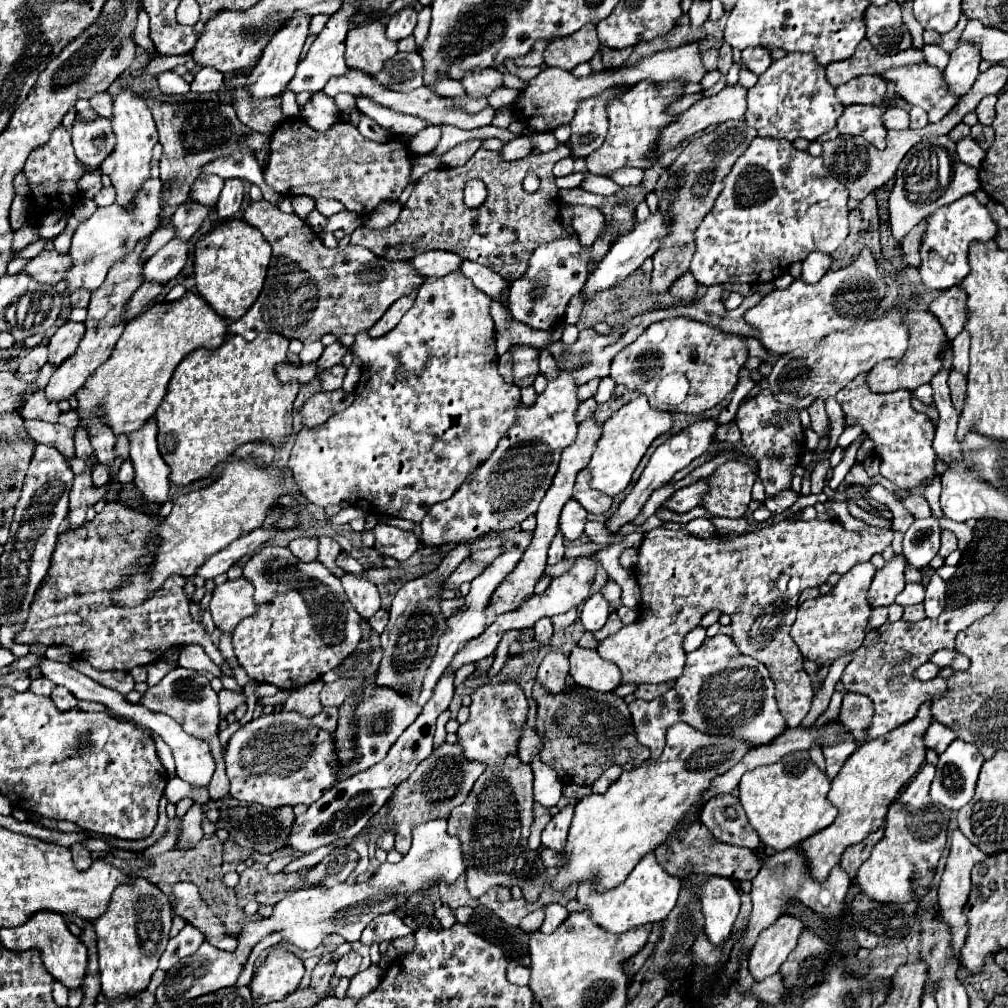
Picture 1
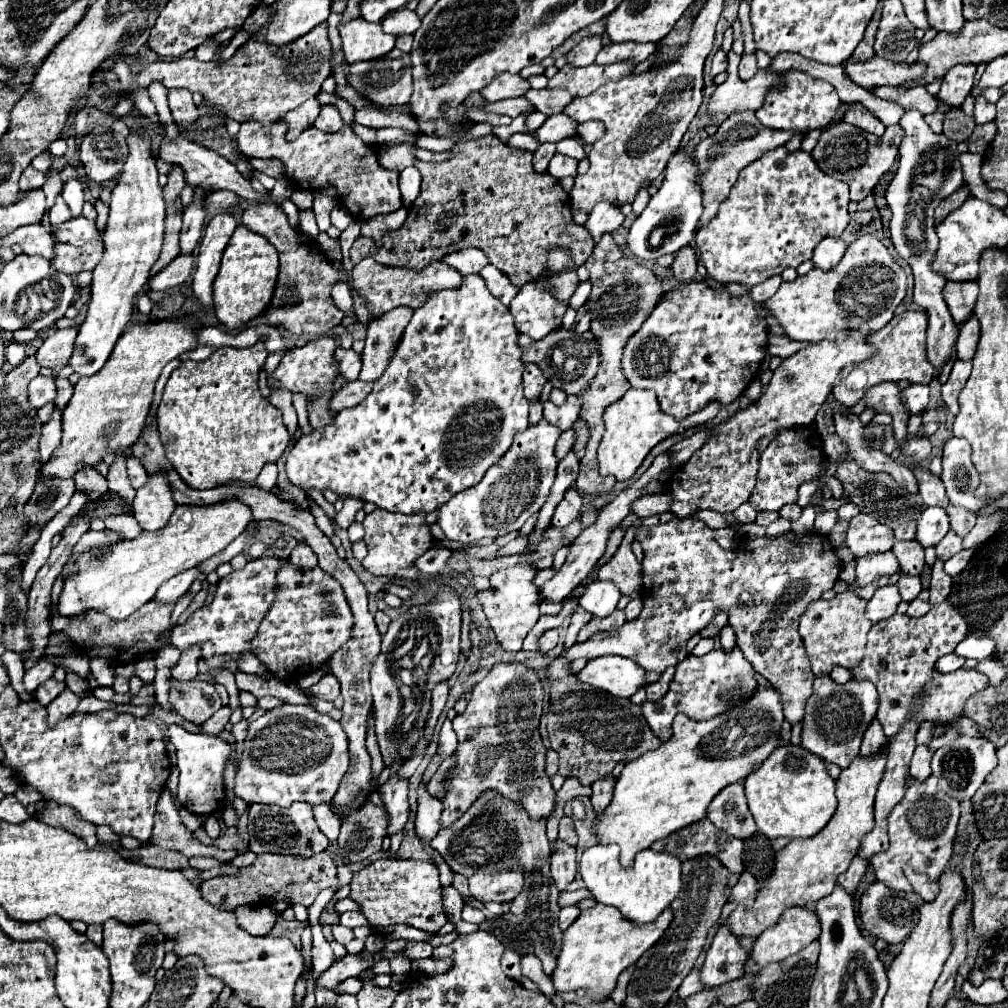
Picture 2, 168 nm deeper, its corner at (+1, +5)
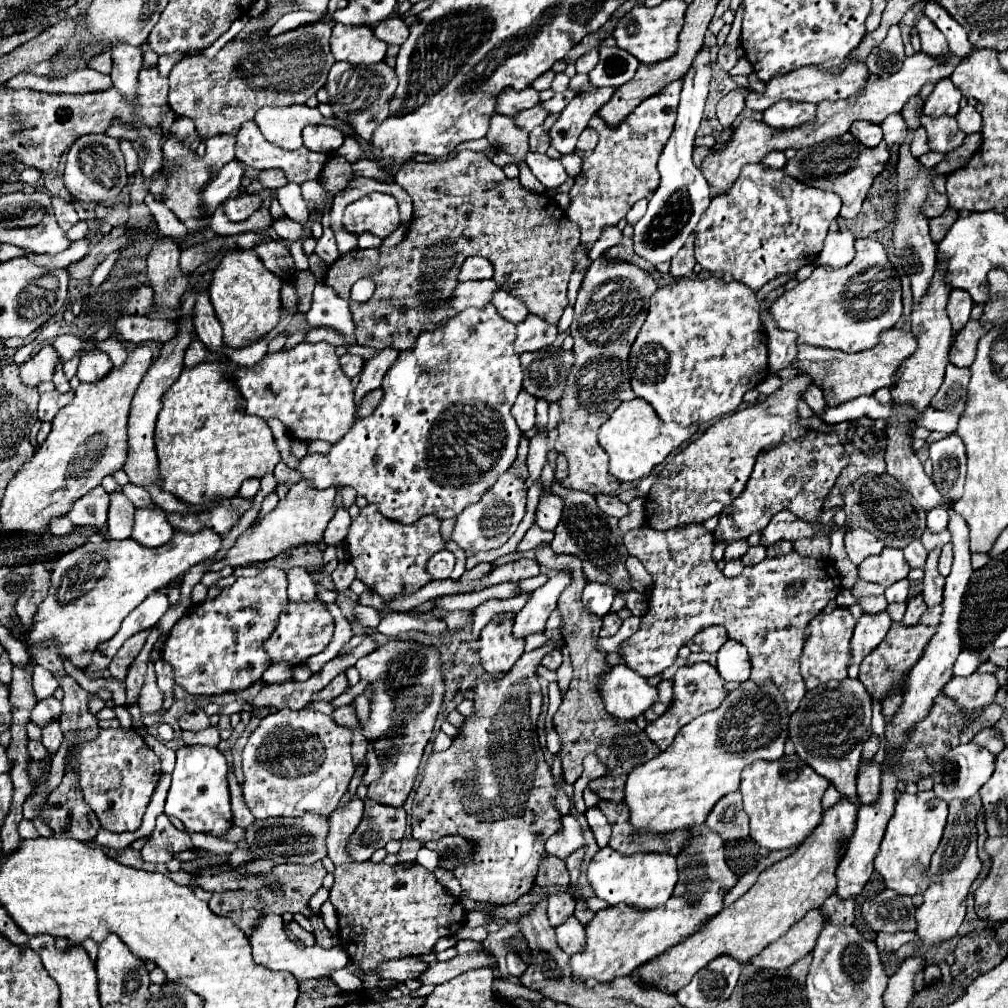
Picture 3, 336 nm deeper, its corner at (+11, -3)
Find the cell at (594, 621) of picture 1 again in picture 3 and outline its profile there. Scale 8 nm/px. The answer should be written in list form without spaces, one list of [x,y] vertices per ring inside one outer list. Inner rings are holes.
[[[588,583],[582,591],[582,605],[594,613],[594,615],[608,615],[610,605],[614,599],[614,589],[610,585],[602,585],[602,583]]]

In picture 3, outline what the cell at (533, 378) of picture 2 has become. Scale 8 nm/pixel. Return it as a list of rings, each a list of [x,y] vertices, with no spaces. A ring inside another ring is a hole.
[[[522,389],[516,403],[514,403],[514,407],[512,407],[512,415],[514,415],[514,419],[516,419],[516,423],[522,431],[528,431],[528,429],[534,427],[534,417],[536,417],[534,405],[536,405],[536,397],[530,397]]]

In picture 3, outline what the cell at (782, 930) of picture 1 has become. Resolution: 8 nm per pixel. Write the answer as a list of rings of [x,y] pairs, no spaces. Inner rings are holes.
[[[818,909],[808,911],[804,919],[794,923],[786,935],[770,943],[760,955],[752,957],[750,963],[762,969],[786,969],[806,953],[814,949],[818,933],[822,931],[824,917]]]

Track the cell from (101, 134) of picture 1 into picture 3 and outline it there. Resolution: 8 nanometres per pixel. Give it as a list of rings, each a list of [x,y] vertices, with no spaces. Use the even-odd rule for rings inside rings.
[[[84,135],[74,141],[66,155],[64,183],[74,199],[102,203],[114,199],[128,183],[128,173],[124,169],[124,157],[118,147],[118,139],[108,135]]]

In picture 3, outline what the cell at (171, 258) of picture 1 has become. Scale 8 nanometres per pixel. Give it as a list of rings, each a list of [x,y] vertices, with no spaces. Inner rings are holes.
[[[230,161],[226,163],[216,177],[212,177],[206,187],[202,189],[202,207],[206,211],[206,215],[212,215],[216,211],[216,207],[230,197],[230,193],[234,189],[240,189],[240,181],[242,181],[242,173],[244,173],[244,165],[238,161]]]

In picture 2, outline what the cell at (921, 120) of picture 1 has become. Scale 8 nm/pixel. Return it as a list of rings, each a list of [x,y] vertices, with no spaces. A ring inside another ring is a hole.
[[[906,111],[900,119],[904,133],[904,139],[900,143],[900,167],[886,191],[888,207],[892,209],[892,221],[890,221],[890,233],[894,247],[902,259],[908,261],[914,273],[914,303],[924,307],[924,311],[930,317],[928,323],[928,361],[942,371],[946,359],[950,357],[958,327],[952,321],[952,315],[944,303],[942,289],[944,289],[944,275],[936,275],[932,271],[932,257],[936,255],[936,223],[934,223],[934,209],[942,199],[946,199],[950,193],[958,191],[964,183],[962,165],[960,165],[960,153],[958,145],[950,141],[944,135],[934,135],[930,127],[924,121],[924,115],[920,111]]]

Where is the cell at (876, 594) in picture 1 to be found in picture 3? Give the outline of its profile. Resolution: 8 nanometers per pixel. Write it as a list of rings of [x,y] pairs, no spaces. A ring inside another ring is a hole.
[[[880,611],[880,613],[864,613],[856,627],[854,627],[854,635],[852,635],[852,665],[848,669],[848,677],[854,679],[858,677],[858,665],[860,659],[864,659],[864,655],[868,655],[874,647],[878,647],[878,643],[886,637],[886,631],[890,629],[892,621],[888,611]]]

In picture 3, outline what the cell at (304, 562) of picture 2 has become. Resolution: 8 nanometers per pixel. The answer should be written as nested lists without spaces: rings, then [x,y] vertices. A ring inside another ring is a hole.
[[[292,567],[288,569],[288,597],[292,601],[300,599],[314,599],[316,589],[314,589],[314,579],[304,567]]]

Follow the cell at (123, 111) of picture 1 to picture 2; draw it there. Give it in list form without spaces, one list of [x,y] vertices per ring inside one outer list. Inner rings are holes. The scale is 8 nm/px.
[[[132,133],[128,137],[128,147],[130,155],[112,191],[108,227],[102,235],[106,251],[100,265],[94,269],[88,317],[78,331],[74,355],[70,359],[78,375],[94,375],[108,361],[118,337],[130,321],[134,299],[150,277],[164,237],[164,199],[162,187],[158,185],[156,161],[150,155],[150,139]]]

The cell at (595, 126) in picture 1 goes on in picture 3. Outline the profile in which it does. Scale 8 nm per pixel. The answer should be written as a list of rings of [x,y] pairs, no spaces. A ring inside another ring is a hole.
[[[586,127],[586,131],[582,131],[582,135],[578,137],[576,149],[578,149],[580,153],[588,153],[588,151],[592,151],[592,149],[596,147],[596,143],[598,143],[598,133],[596,133],[594,129]]]

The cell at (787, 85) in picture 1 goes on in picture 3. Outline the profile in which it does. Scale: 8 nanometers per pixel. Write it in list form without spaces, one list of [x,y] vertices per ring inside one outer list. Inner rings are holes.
[[[778,101],[762,113],[762,121],[774,129],[796,129],[812,123],[816,117],[816,105],[798,101]]]

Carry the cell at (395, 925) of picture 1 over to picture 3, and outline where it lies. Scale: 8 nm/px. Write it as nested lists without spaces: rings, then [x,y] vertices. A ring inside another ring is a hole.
[[[266,915],[254,923],[254,929],[250,933],[250,945],[252,945],[252,955],[256,963],[262,963],[270,967],[272,971],[288,971],[296,977],[298,983],[314,977],[328,977],[334,969],[346,967],[350,963],[348,953],[342,947],[332,947],[332,949],[322,949],[318,945],[314,947],[298,947],[294,945],[286,933],[284,933],[284,921],[280,915]]]

